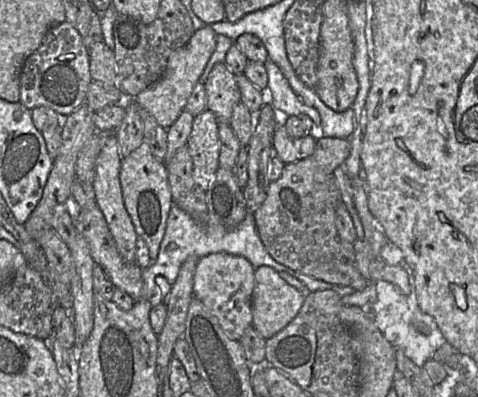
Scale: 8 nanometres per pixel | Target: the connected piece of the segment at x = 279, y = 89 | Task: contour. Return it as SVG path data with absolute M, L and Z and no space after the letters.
M270 59L264 62L264 66L268 75L268 85L260 90L265 96L265 102L270 103L281 117L306 114L316 126L320 126L319 112L306 105L295 94L279 66Z

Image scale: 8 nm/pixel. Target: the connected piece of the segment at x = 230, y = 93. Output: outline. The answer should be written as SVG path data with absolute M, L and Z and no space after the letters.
M225 62L214 65L205 84L207 109L211 110L219 122L230 122L235 105L241 102L240 91Z

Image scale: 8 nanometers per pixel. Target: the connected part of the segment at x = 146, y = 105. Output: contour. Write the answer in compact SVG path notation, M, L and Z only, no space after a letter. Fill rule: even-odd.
M211 25L196 30L185 46L170 54L163 76L134 98L135 102L149 112L163 128L169 128L185 110L188 98L216 48L216 35Z

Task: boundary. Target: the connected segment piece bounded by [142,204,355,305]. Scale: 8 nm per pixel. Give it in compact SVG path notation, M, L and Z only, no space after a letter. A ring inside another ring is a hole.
M173 204L168 215L166 230L160 244L158 257L142 271L142 277L145 284L144 299L149 300L153 305L156 303L163 303L161 290L156 284L157 276L164 277L170 285L173 285L183 263L188 257L202 257L217 252L243 256L250 261L255 269L265 265L274 268L278 272L285 271L300 280L312 292L325 289L333 290L342 298L355 291L355 289L349 286L332 284L307 276L275 261L267 252L258 235L253 212L248 211L244 220L237 227L227 229L216 219L211 219L211 214L206 224L199 224L186 211L181 209L178 205Z

